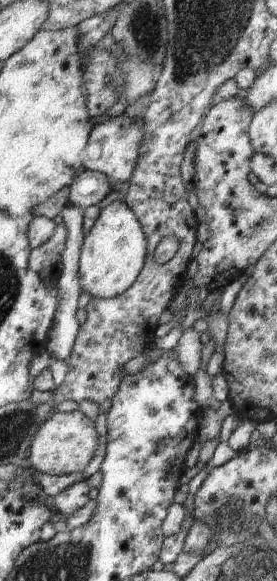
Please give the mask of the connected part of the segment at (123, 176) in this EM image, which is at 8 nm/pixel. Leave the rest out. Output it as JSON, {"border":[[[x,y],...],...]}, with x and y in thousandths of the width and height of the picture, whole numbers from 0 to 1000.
{"border":[[[455,194],[397,200],[336,219],[321,234],[321,251],[292,262],[303,289],[379,299],[404,313],[466,312],[495,284],[502,258],[516,246],[516,217],[491,210],[495,203],[466,203]]]}

